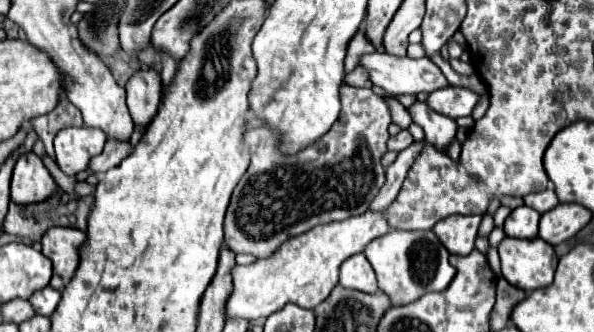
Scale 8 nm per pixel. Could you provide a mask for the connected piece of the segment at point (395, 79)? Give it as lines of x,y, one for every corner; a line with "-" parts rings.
365,53
361,55
359,65
369,73
369,79
373,85
385,89
387,93
393,95
403,95
403,93
411,93
411,95
419,95
419,93
431,93
435,89
443,89
447,87
447,79
443,77
441,69
427,57
421,59
409,59
409,57
393,57
387,53

